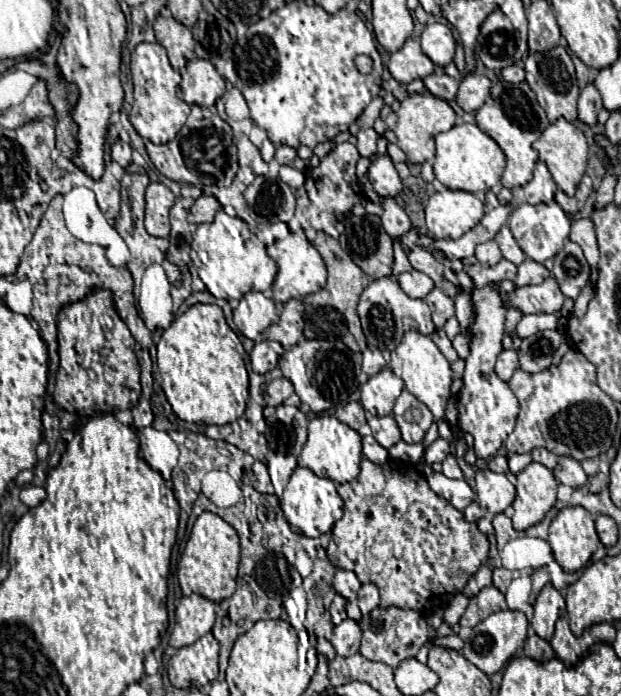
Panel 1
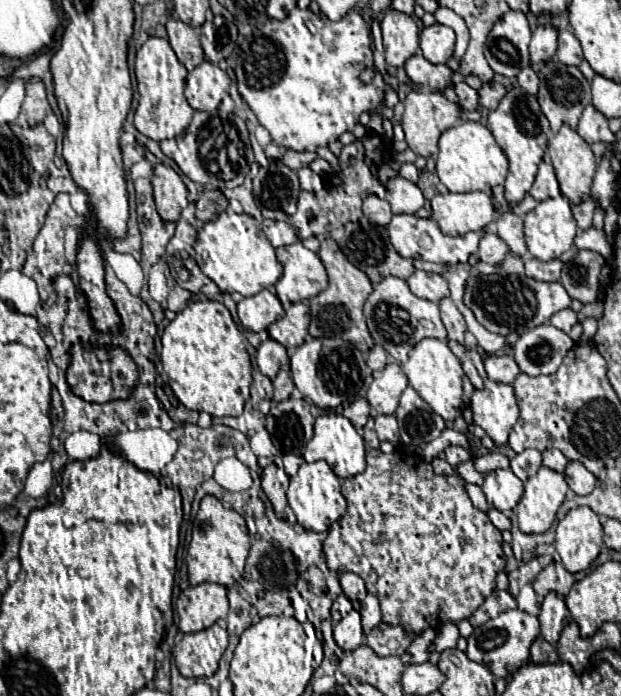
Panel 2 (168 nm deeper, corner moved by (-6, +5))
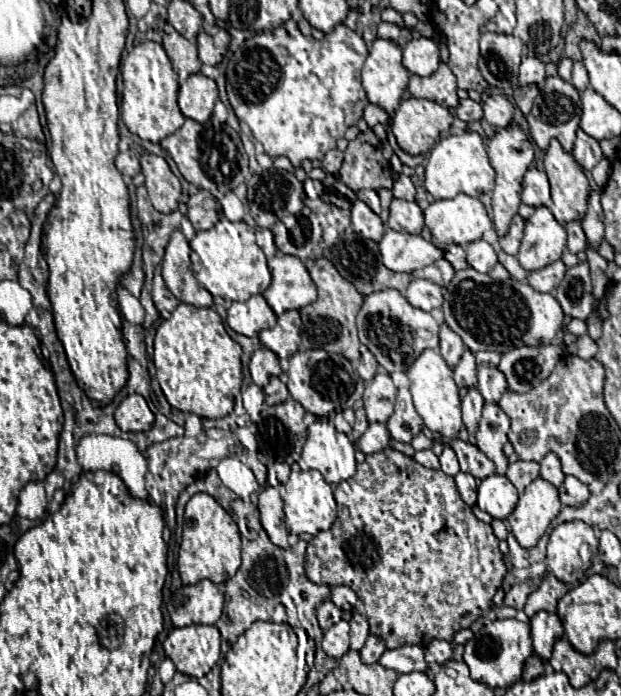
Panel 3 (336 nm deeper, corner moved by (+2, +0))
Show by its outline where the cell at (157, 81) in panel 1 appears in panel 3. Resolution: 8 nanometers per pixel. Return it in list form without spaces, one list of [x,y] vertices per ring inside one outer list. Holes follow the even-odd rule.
[[[144,41],[136,45],[126,61],[120,67],[122,71],[122,121],[128,125],[132,133],[136,133],[140,139],[148,139],[152,143],[158,143],[160,139],[172,135],[182,127],[184,115],[180,113],[180,107],[176,103],[178,95],[178,73],[172,69],[172,63],[160,43],[154,41]]]

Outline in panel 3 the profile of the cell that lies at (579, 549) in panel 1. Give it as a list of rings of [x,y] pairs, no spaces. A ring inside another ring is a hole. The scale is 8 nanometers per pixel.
[[[582,521],[558,525],[548,539],[548,571],[562,583],[578,583],[598,553],[594,529]]]

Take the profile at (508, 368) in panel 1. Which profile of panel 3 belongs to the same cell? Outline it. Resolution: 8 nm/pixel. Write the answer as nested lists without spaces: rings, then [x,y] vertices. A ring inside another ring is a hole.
[[[482,365],[482,367],[478,367],[478,385],[476,387],[482,393],[486,403],[498,403],[498,399],[506,391],[506,377],[496,367]]]

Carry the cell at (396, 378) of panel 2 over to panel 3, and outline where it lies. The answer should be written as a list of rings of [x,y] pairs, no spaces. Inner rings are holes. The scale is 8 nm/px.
[[[380,371],[364,389],[364,409],[368,415],[368,421],[374,423],[386,423],[388,417],[394,411],[396,401],[396,385],[392,383],[390,375],[386,371]]]

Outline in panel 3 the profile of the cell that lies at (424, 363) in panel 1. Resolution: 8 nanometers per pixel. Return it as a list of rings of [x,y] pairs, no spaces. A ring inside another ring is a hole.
[[[434,349],[422,351],[422,355],[408,367],[406,375],[410,379],[410,393],[414,399],[414,407],[422,417],[424,425],[434,433],[440,433],[444,439],[454,439],[458,431],[464,427],[460,417],[460,393],[452,379],[452,369],[446,365],[442,355]]]

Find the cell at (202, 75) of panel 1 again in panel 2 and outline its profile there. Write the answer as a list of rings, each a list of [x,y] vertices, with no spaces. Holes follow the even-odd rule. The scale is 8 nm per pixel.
[[[204,60],[186,78],[186,100],[196,110],[216,110],[228,88],[228,74]]]

